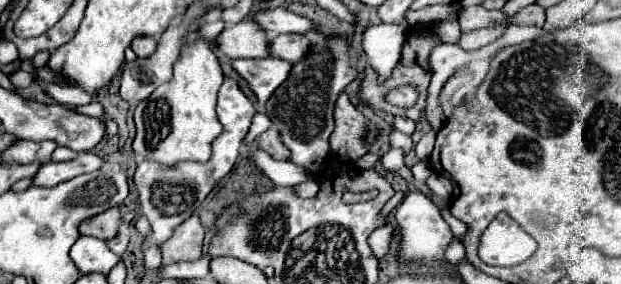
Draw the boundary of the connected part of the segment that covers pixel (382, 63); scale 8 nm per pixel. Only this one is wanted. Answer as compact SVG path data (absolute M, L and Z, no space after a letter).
M381 23L378 26L370 26L364 32L364 52L368 56L368 64L374 66L374 72L378 72L378 80L388 80L394 66L400 60L402 44L408 36L408 28L402 24Z

